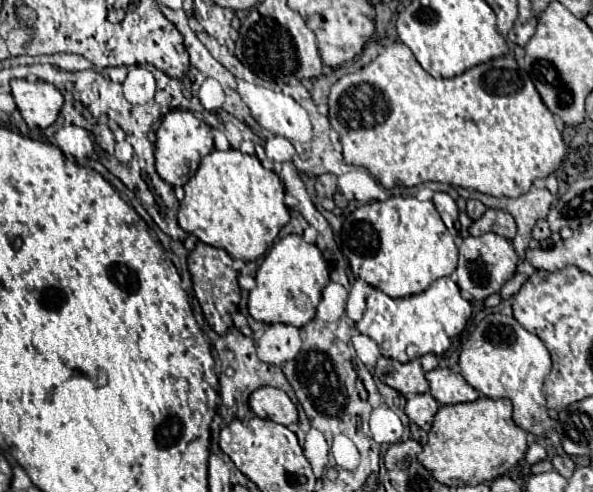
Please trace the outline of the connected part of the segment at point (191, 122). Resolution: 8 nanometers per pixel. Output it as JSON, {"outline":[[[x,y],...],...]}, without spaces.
{"outline":[[[182,109],[170,111],[168,115],[162,117],[162,125],[156,131],[156,153],[154,153],[156,171],[172,187],[182,187],[196,173],[200,159],[204,155],[208,155],[212,149],[214,149],[212,129],[208,129],[208,125],[202,119],[198,119],[194,113],[182,111]]]}

